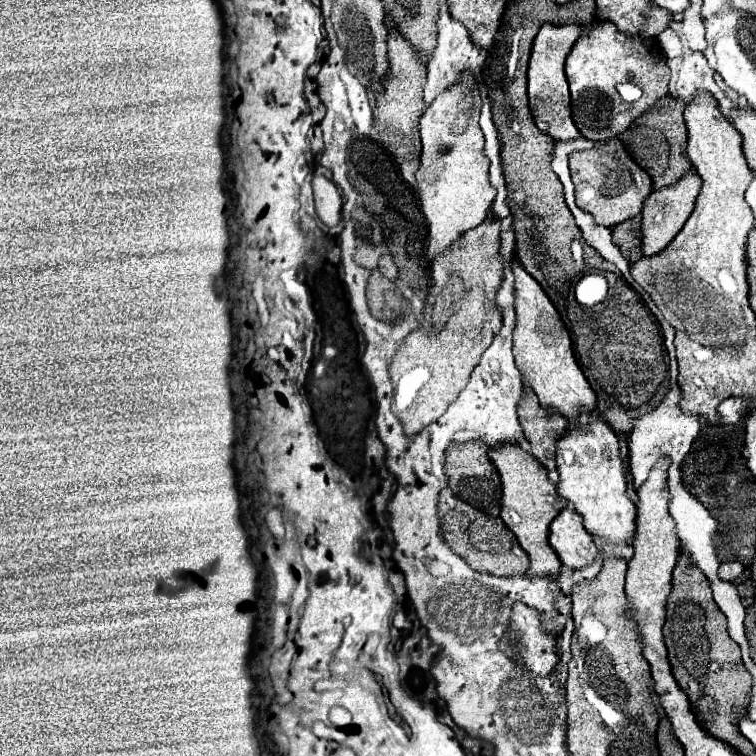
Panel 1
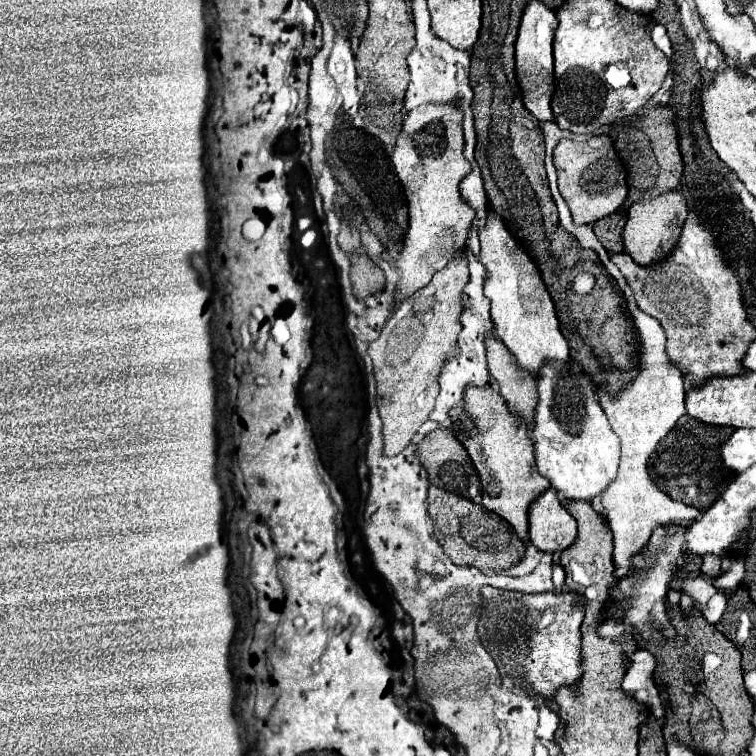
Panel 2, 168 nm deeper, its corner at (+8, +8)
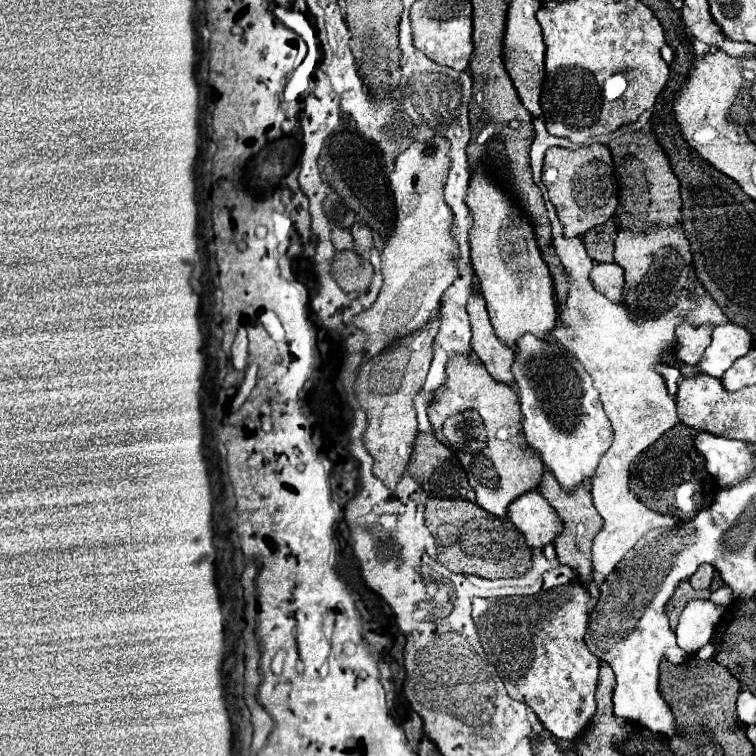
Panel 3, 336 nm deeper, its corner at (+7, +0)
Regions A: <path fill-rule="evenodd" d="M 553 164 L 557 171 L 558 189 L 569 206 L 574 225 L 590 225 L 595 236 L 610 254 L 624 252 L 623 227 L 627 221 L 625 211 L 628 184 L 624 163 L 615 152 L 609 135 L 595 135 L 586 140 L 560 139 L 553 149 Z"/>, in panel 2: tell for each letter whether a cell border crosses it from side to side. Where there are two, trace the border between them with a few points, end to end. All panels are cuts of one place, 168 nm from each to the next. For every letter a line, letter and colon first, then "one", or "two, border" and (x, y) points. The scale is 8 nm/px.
A: two, border (621, 210), (606, 214), (592, 225)

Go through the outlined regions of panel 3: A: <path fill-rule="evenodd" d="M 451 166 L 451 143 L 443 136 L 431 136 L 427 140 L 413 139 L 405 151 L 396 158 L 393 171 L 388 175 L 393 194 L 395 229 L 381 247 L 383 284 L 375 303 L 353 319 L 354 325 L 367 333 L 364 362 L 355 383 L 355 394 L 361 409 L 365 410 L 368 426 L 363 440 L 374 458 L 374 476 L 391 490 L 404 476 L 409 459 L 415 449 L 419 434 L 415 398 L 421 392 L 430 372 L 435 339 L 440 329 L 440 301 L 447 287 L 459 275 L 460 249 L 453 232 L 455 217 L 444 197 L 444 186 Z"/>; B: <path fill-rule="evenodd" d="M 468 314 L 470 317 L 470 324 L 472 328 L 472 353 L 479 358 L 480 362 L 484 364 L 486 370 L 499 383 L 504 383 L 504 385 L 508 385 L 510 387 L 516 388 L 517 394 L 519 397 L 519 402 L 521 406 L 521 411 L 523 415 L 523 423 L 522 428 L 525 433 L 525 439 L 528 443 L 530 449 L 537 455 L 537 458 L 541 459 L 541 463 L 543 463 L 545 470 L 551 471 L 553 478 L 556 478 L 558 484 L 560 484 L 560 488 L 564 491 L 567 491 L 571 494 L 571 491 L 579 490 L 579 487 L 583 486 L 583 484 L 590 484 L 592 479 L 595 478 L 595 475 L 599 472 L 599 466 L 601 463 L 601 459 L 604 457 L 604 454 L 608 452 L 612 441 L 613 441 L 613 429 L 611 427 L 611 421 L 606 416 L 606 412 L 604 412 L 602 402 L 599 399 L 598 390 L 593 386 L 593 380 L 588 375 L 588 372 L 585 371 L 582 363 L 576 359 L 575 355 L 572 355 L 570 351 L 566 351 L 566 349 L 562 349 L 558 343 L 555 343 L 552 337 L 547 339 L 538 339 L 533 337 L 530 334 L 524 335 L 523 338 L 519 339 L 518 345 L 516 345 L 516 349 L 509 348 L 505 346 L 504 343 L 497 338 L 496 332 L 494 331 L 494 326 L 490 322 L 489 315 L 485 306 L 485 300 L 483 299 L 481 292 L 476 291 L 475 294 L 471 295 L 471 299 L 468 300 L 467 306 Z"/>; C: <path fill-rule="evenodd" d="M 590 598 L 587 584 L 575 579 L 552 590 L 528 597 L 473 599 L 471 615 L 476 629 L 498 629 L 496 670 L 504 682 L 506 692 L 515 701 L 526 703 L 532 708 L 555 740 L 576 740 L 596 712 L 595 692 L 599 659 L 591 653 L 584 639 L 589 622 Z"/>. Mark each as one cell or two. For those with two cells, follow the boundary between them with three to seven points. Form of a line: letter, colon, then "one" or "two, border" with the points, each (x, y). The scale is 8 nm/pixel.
A: two, border (437, 313), (429, 317), (417, 329), (397, 337), (380, 352), (365, 359)
B: two, border (513, 350), (514, 361), (511, 369), (516, 387)
C: one

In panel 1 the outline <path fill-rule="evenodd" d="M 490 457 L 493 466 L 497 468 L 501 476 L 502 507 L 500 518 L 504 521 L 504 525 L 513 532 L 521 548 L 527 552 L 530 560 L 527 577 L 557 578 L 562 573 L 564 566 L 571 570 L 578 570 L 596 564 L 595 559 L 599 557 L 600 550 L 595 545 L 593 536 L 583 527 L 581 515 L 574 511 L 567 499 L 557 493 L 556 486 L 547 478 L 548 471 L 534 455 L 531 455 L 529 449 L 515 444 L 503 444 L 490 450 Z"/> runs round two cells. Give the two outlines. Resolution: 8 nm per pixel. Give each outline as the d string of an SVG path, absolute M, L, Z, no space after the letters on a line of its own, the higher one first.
M503 444L490 450L493 466L499 471L502 483L502 507L500 518L504 525L513 532L521 548L527 552L530 560L528 578L557 578L562 573L563 562L559 559L549 540L549 526L553 519L565 507L571 507L570 502L561 497L556 486L547 478L548 471L539 460L531 455L529 449L520 445Z
M563 508L563 511L553 519L553 522L549 526L549 533L551 547L555 549L559 559L562 559L563 566L571 570L578 570L596 564L595 559L599 557L600 550L595 545L593 536L583 527L581 515L574 511L574 508Z

